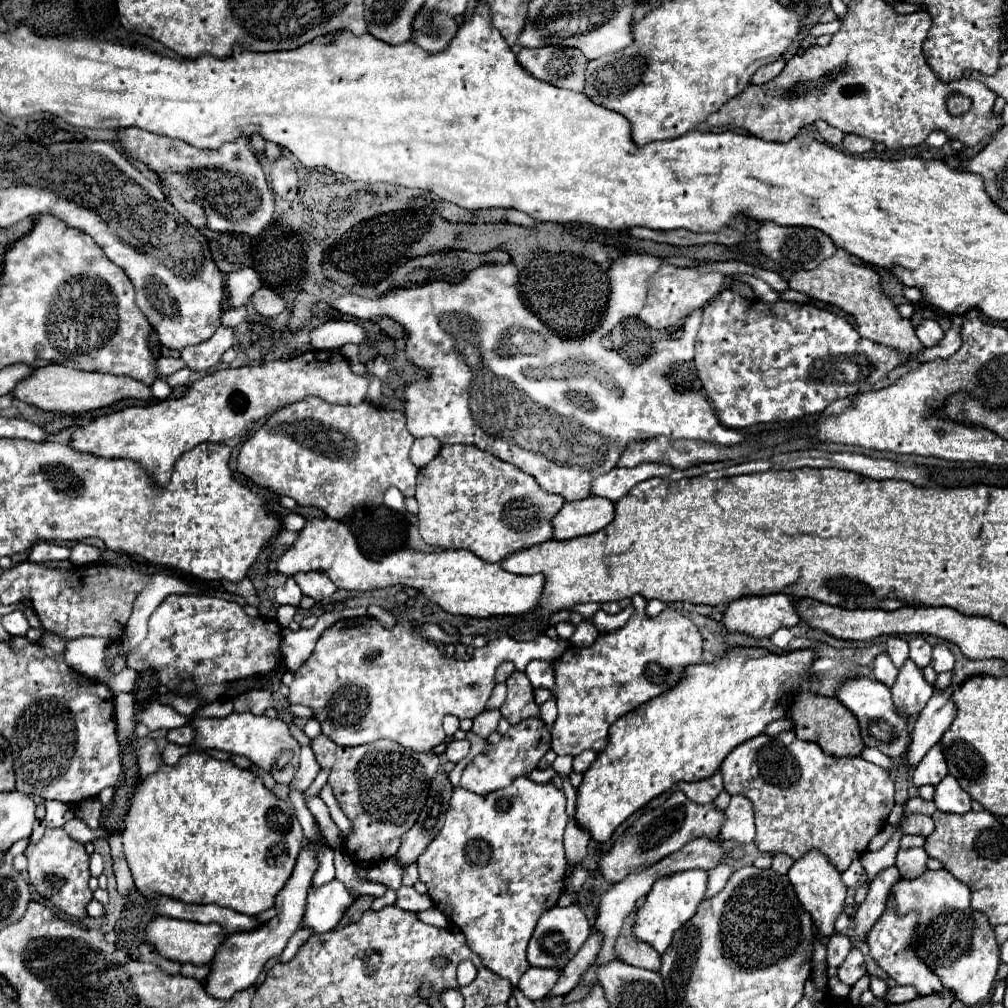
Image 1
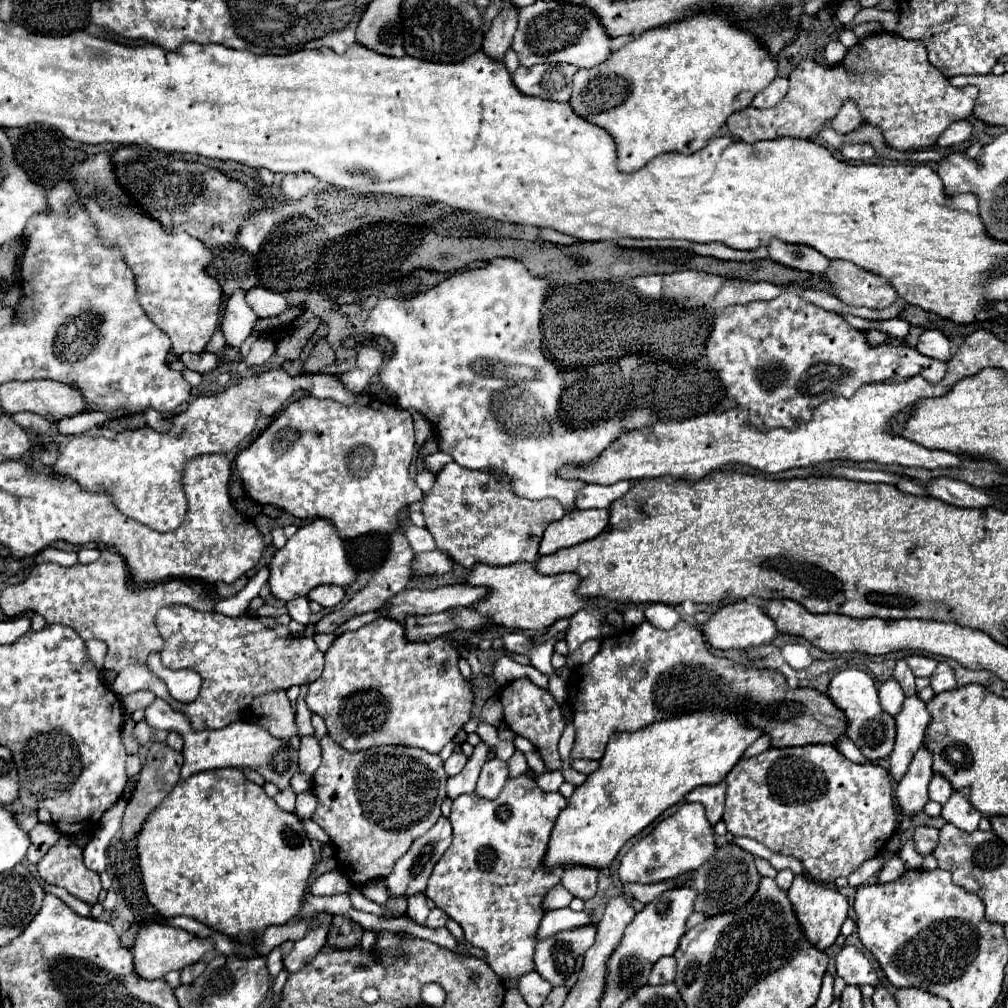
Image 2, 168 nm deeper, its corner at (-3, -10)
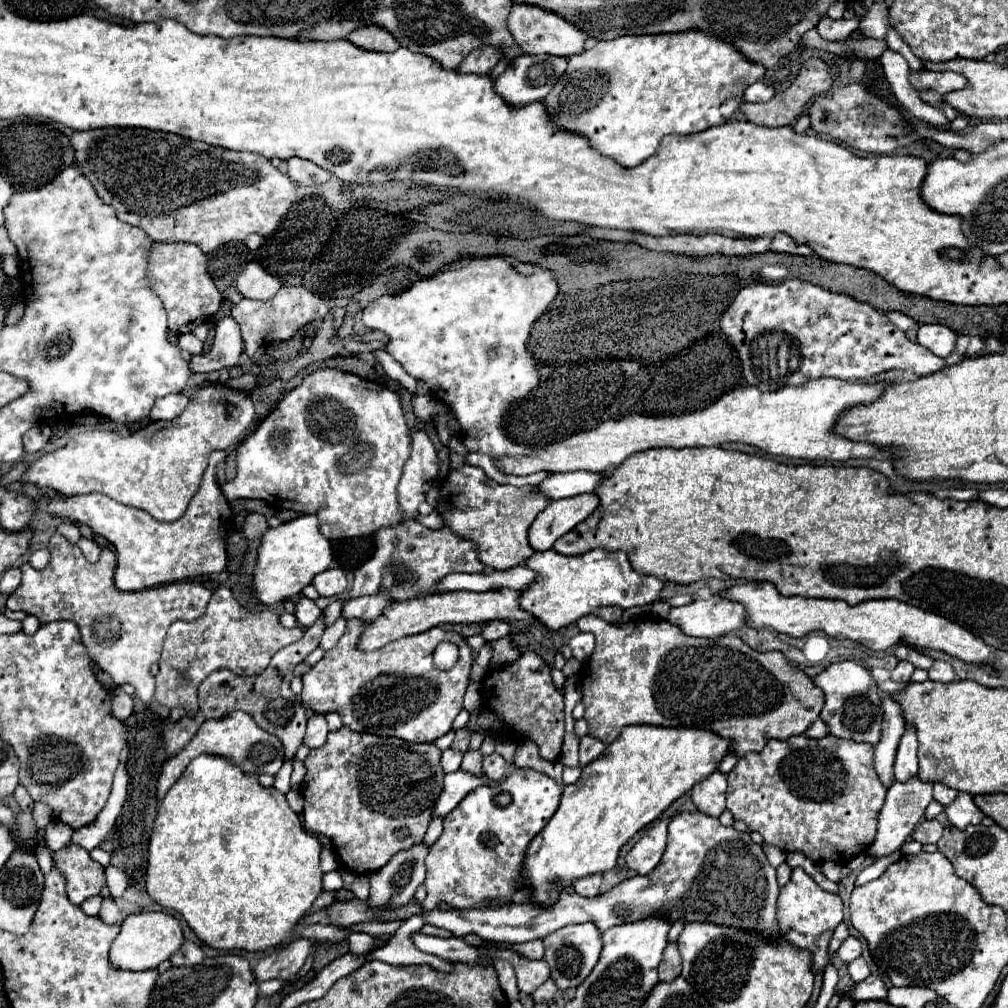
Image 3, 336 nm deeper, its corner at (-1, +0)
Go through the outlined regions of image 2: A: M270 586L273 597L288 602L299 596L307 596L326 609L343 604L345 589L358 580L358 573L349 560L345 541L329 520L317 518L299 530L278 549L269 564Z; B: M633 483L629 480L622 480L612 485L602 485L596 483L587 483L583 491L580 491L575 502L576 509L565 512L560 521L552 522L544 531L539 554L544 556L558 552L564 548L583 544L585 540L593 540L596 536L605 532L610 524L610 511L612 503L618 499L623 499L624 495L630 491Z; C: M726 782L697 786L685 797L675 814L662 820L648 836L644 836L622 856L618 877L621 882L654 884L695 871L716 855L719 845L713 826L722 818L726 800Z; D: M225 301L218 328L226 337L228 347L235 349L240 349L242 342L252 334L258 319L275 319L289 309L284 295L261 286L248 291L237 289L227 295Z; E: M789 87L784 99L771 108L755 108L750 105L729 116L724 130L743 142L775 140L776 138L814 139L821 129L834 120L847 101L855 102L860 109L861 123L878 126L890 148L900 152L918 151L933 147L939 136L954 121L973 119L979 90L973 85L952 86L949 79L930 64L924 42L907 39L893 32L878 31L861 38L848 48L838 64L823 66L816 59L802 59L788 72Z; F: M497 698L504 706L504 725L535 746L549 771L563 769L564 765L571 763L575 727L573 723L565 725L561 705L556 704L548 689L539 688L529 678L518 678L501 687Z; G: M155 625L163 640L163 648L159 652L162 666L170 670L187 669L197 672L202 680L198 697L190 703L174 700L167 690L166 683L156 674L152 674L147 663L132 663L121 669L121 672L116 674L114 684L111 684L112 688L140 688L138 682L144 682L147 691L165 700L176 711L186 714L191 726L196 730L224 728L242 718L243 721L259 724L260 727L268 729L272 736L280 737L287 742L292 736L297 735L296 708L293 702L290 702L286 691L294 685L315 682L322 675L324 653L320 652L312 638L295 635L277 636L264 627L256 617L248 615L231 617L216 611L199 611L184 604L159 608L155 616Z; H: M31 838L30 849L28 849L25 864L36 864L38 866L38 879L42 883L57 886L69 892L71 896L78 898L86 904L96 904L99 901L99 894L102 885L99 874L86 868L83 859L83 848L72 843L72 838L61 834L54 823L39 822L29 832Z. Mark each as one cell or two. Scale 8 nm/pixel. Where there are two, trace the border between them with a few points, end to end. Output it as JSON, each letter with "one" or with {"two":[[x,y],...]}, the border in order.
{"A":{"two":[[344,589],[340,585],[322,584],[314,587],[307,595]]},"B":{"two":[[576,509],[592,508],[608,509]]},"C":{"two":[[684,802],[698,802],[704,808],[705,817],[712,826]]},"D":{"two":[[247,291],[246,301],[259,318]]},"E":"one","F":{"two":[[565,725],[559,735],[556,746],[559,758],[564,764]]},"G":{"two":[[285,691],[280,689],[258,695],[242,711],[242,717]]},"H":{"two":[[59,833],[57,839],[36,864]]}}

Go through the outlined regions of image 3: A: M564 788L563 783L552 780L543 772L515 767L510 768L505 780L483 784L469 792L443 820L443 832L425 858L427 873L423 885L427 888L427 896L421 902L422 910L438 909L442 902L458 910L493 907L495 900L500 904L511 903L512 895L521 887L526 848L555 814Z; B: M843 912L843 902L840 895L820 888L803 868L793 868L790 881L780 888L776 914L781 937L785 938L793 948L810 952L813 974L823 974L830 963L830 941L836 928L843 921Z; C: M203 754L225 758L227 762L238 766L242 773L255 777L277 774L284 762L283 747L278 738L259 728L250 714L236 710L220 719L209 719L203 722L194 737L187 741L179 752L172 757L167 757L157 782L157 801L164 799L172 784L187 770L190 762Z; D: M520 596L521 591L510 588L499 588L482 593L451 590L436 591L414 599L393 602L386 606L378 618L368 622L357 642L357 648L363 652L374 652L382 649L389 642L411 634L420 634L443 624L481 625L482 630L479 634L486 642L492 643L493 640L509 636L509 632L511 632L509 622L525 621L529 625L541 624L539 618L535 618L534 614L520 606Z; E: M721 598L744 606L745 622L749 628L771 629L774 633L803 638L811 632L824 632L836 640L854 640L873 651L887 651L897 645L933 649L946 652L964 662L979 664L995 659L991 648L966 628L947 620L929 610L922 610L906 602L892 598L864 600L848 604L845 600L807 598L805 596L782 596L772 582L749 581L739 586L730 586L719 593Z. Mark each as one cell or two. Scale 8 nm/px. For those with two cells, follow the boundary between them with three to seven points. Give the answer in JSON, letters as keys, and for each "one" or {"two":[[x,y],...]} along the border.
{"A":"one","B":"one","C":"one","D":{"two":[[508,622],[503,619],[493,619],[481,625]]},"E":"one"}

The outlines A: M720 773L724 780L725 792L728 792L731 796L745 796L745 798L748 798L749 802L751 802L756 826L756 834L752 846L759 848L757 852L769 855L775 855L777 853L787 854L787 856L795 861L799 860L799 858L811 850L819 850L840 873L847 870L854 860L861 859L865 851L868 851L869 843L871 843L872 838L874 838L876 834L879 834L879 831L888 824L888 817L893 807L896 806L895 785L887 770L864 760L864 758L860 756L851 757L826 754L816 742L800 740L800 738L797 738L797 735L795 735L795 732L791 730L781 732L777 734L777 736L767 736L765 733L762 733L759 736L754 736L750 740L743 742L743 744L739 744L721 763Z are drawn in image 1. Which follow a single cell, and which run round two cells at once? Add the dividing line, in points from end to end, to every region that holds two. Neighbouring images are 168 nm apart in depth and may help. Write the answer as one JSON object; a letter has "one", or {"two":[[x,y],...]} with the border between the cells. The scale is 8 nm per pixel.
{"A":"one"}

